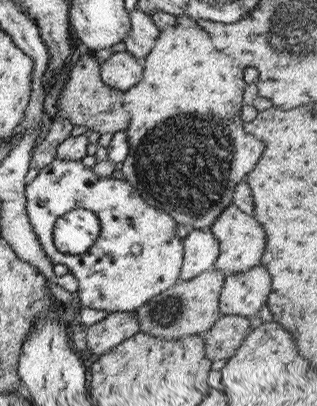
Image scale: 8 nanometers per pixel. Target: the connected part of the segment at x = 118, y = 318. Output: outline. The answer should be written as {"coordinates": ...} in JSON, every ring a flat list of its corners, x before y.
{"coordinates":[[134,311,113,312,99,322,86,327,86,349,91,354,88,362,106,355,116,344,127,340,139,331]]}

